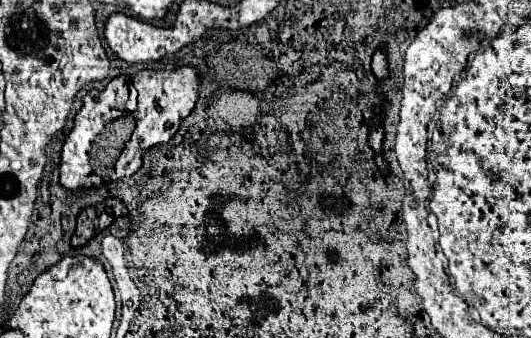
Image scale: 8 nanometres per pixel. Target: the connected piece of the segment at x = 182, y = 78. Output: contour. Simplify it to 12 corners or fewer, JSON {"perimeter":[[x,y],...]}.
{"perimeter":[[142,70],[136,130],[112,180],[166,144],[198,100],[198,72]]}

